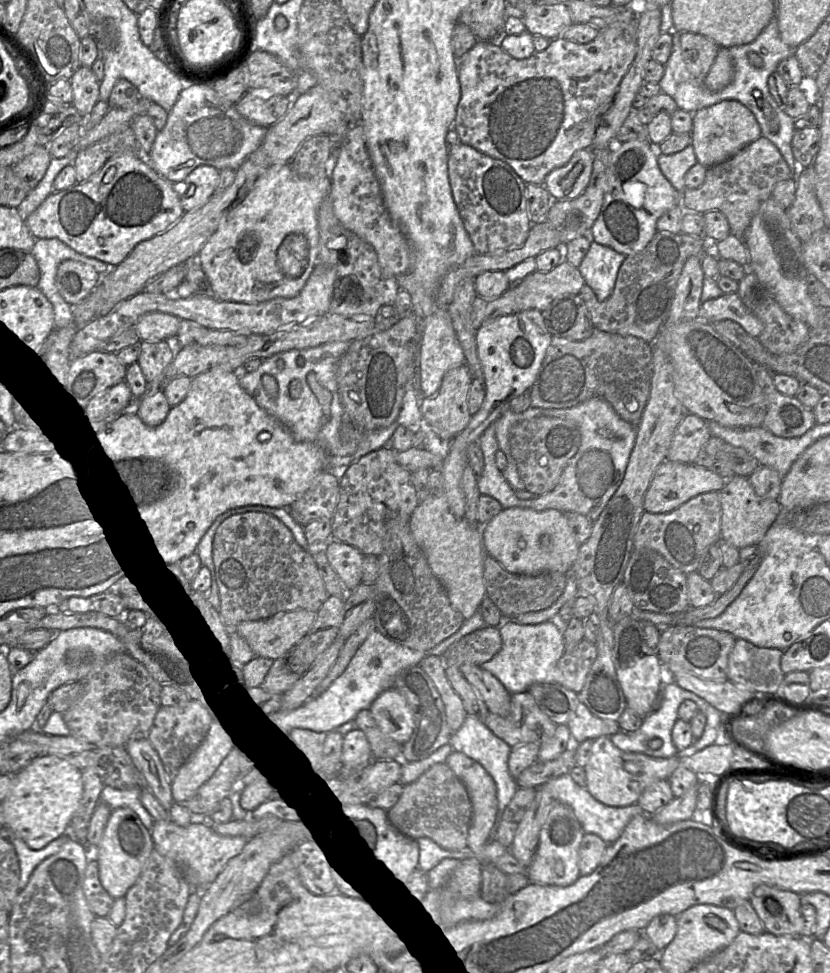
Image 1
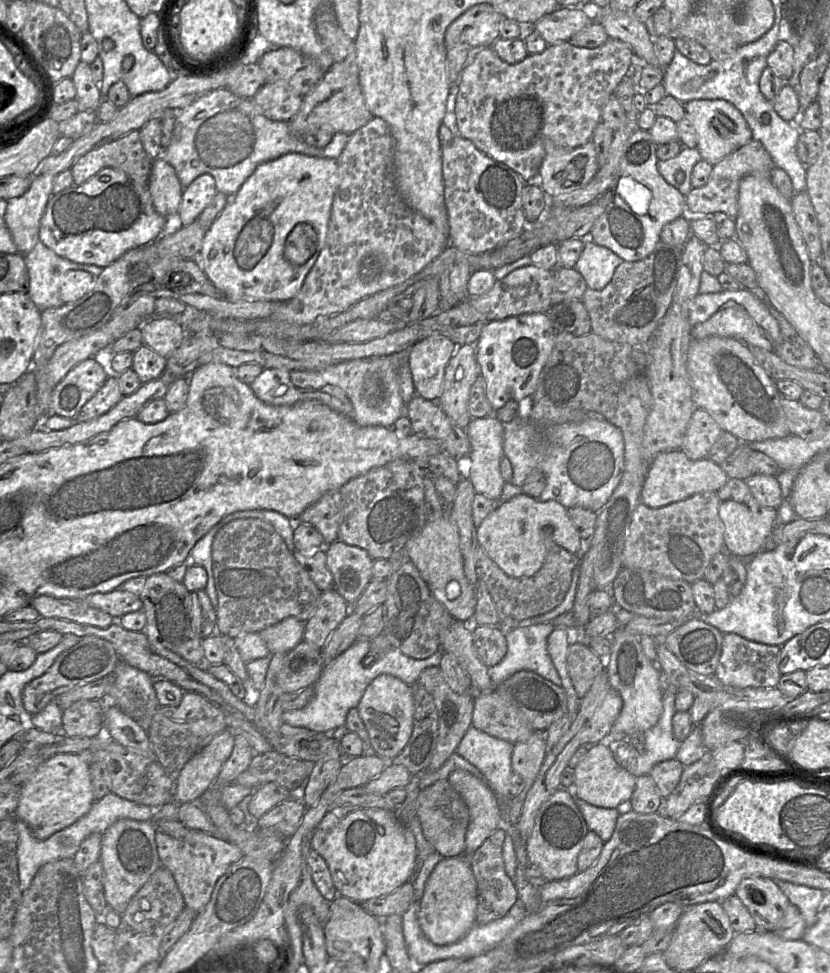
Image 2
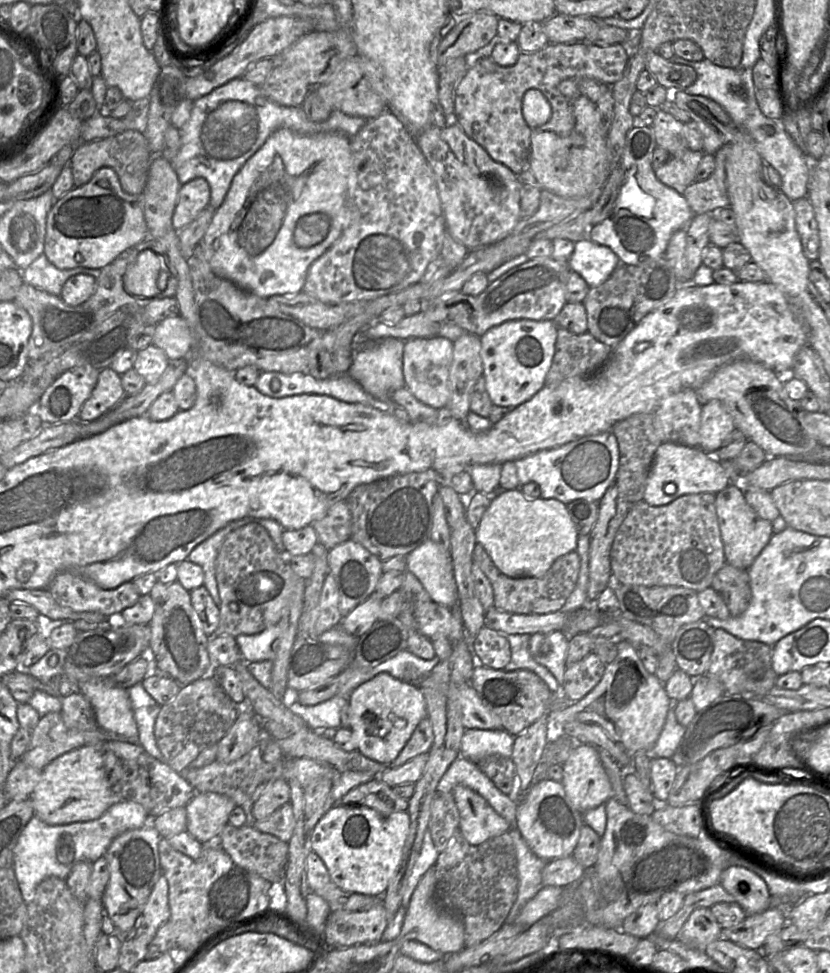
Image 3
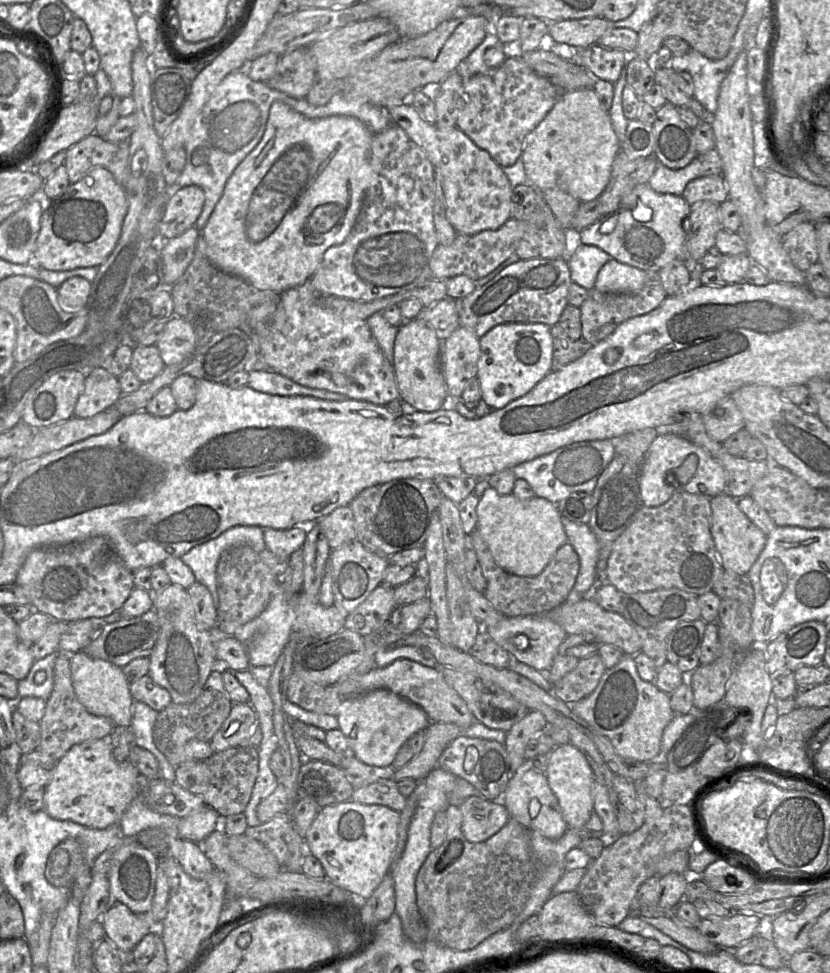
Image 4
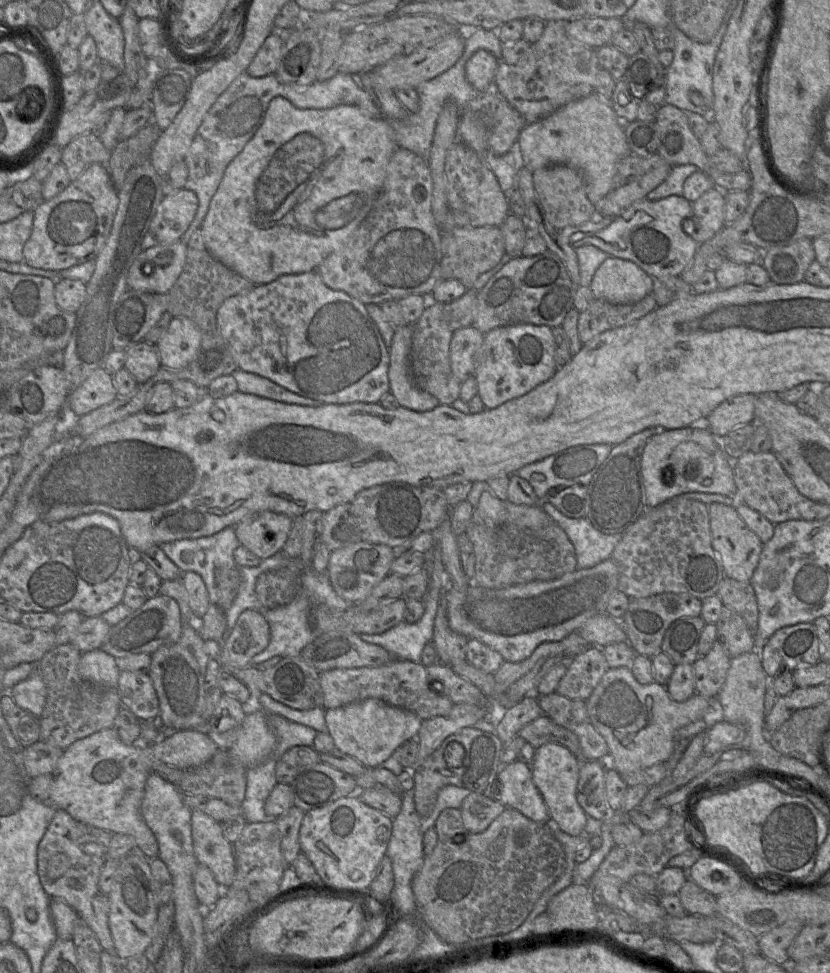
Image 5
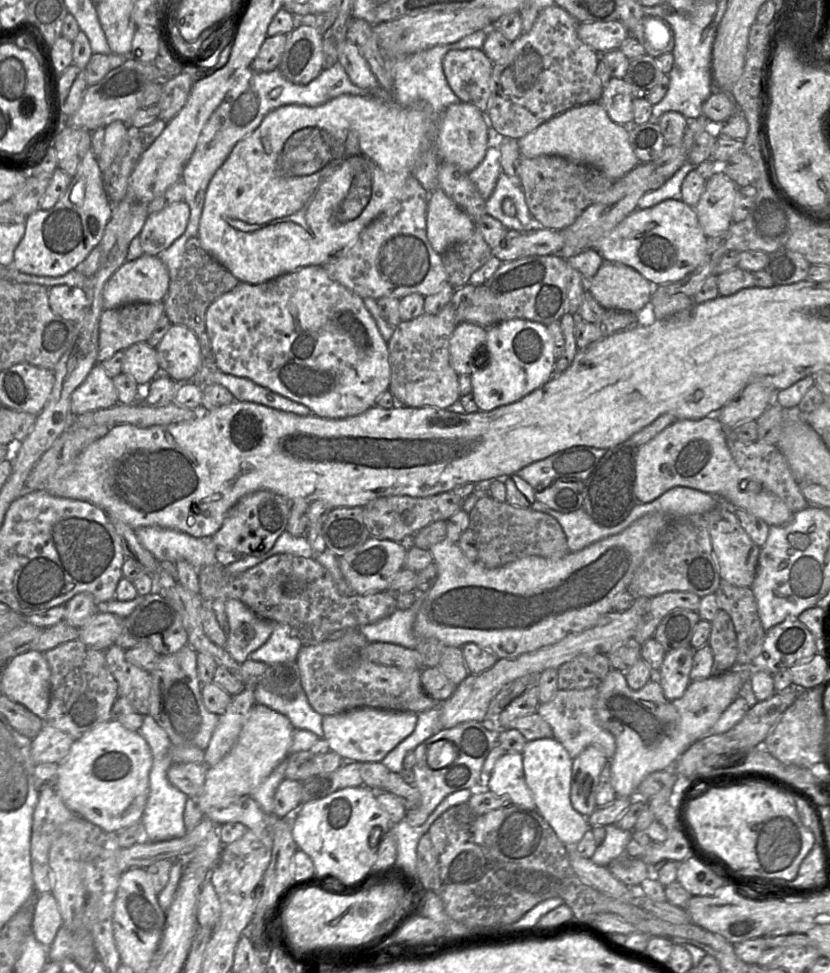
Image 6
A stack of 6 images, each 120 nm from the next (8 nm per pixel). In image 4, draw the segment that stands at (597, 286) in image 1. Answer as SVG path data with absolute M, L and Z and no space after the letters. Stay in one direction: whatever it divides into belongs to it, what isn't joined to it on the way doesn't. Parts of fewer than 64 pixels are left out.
M567 241L566 254L571 281L586 290L594 289L597 274L612 257L596 246Z

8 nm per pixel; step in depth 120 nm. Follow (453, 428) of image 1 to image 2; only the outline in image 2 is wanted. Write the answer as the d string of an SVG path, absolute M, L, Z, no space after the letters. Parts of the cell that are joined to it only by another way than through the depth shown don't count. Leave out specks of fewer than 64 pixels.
M474 344L457 346L444 374L437 403L459 427L467 428L472 417L468 411L470 389L479 375Z

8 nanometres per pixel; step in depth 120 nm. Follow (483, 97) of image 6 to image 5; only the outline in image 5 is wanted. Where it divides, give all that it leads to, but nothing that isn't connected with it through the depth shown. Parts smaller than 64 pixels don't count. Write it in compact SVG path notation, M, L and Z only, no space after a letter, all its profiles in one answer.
M476 51L465 66L467 80L478 91L486 91L492 88L499 61L489 51Z

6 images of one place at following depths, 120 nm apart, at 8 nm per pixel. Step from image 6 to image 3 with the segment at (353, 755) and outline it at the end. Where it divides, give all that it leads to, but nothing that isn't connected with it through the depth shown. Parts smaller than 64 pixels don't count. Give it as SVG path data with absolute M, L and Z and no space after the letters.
M382 672L362 683L349 696L350 729L356 738L357 750L365 757L390 765L410 739L419 722L428 716L427 704L419 685L397 679Z

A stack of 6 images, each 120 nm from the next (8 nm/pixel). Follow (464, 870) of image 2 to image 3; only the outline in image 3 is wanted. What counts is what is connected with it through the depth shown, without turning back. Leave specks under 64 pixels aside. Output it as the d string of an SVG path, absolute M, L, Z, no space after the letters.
M434 866L422 876L410 899L400 932L400 947L401 943L406 940L418 941L445 955L454 954L465 947L465 931L461 918L443 910L436 901Z

